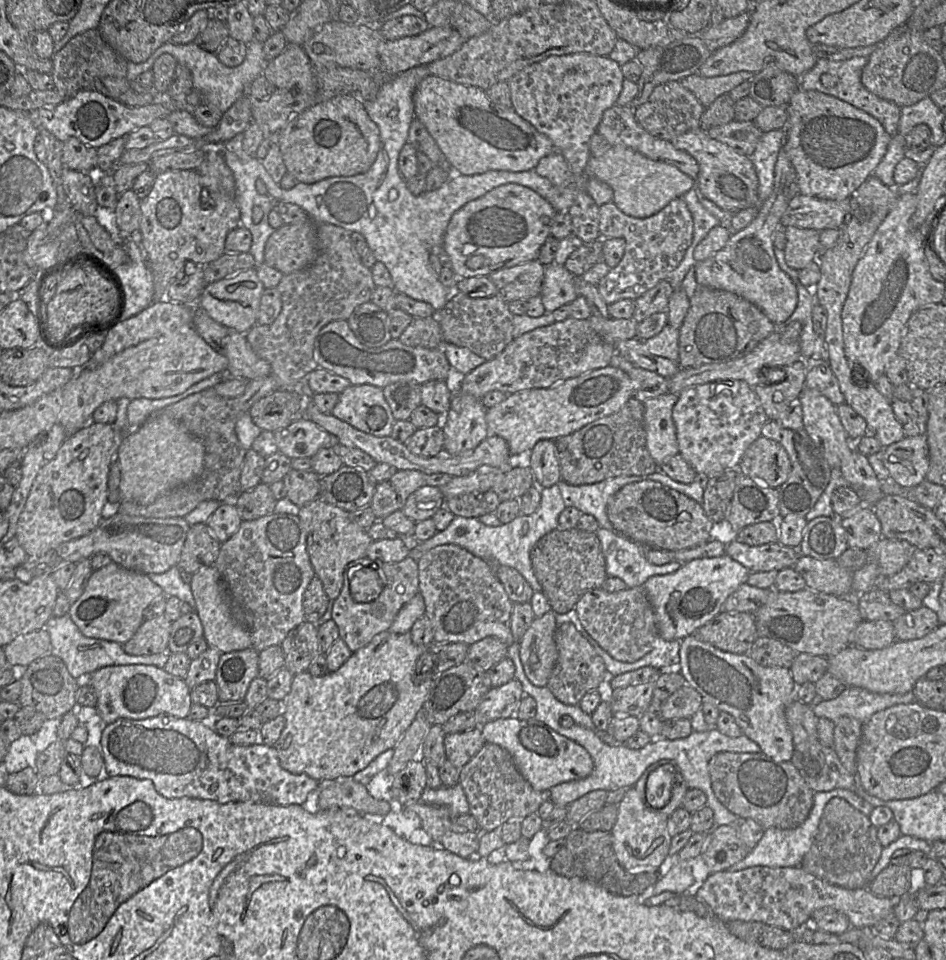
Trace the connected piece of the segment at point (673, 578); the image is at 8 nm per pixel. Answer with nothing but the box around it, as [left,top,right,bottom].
[631,554,750,640]

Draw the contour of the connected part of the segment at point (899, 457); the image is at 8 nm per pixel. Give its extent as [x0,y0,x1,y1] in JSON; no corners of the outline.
[882,434,929,488]

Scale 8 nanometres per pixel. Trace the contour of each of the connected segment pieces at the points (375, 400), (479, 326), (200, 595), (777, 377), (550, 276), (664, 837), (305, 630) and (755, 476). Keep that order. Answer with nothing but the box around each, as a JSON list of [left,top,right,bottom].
[[332,385,396,437],[436,292,514,361],[189,565,251,653],[754,359,806,421],[539,263,578,313],[612,787,671,870],[281,622,322,675],[737,436,791,488]]

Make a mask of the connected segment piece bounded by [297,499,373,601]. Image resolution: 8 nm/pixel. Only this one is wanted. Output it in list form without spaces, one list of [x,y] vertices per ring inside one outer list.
[[[322,499],[302,506],[297,517],[306,531],[307,553],[315,575],[321,580],[328,598],[334,601],[341,592],[345,569],[351,562],[366,557],[366,550],[373,540],[367,529],[350,520],[349,512]]]

